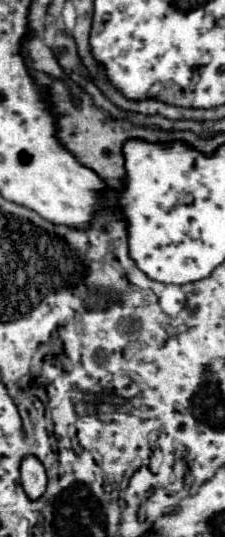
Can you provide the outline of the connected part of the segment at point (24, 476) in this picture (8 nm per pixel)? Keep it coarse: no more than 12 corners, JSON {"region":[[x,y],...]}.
{"region":[[36,456],[20,464],[24,492],[36,500],[46,490],[46,472]]}

